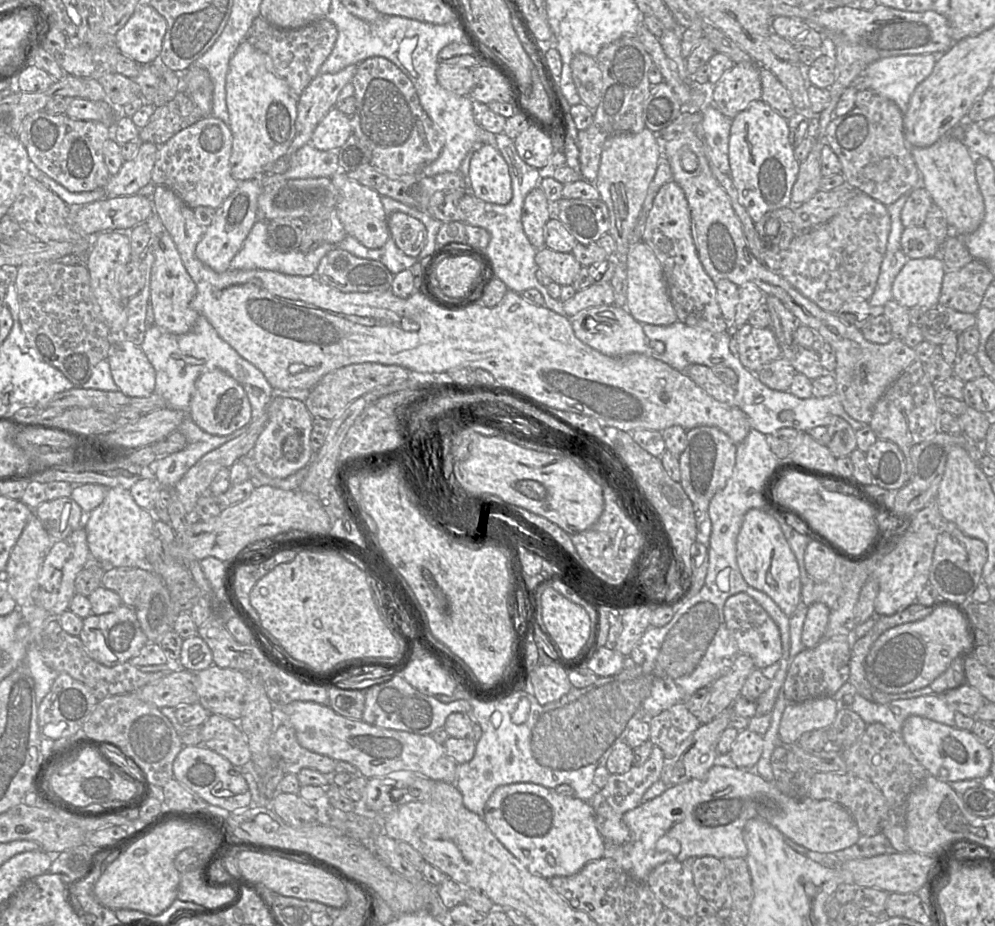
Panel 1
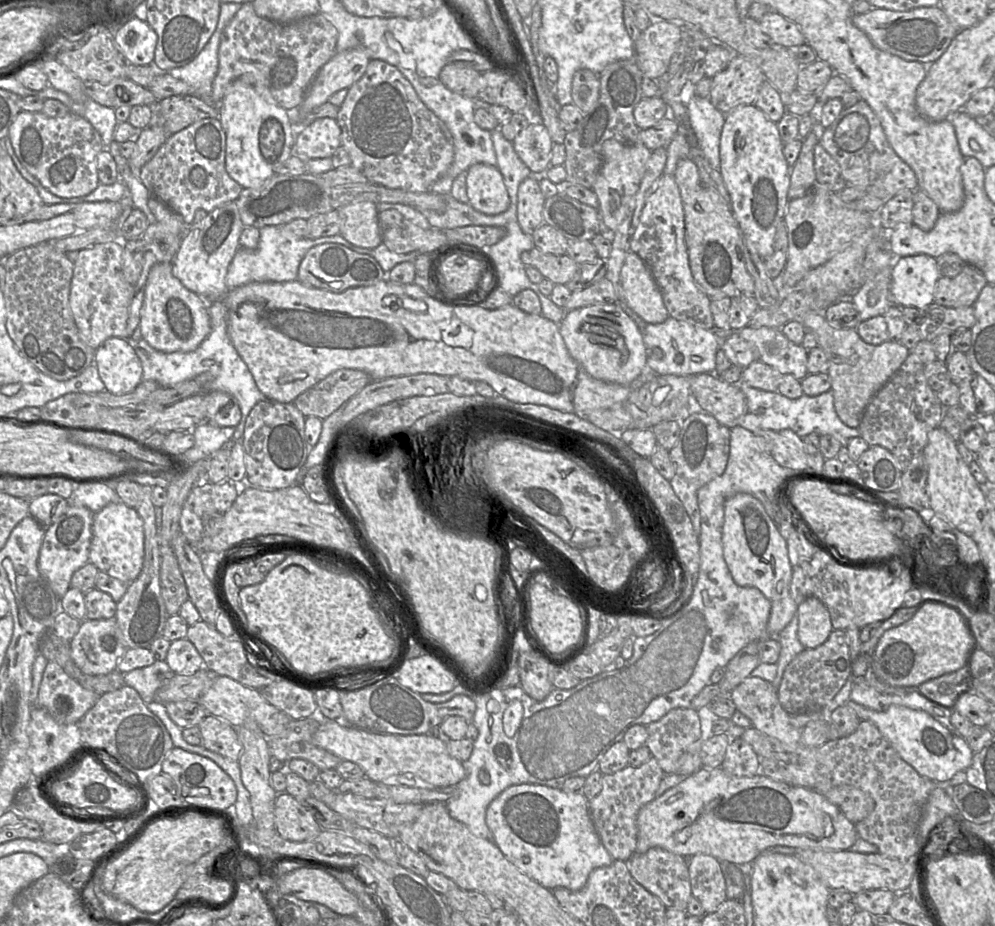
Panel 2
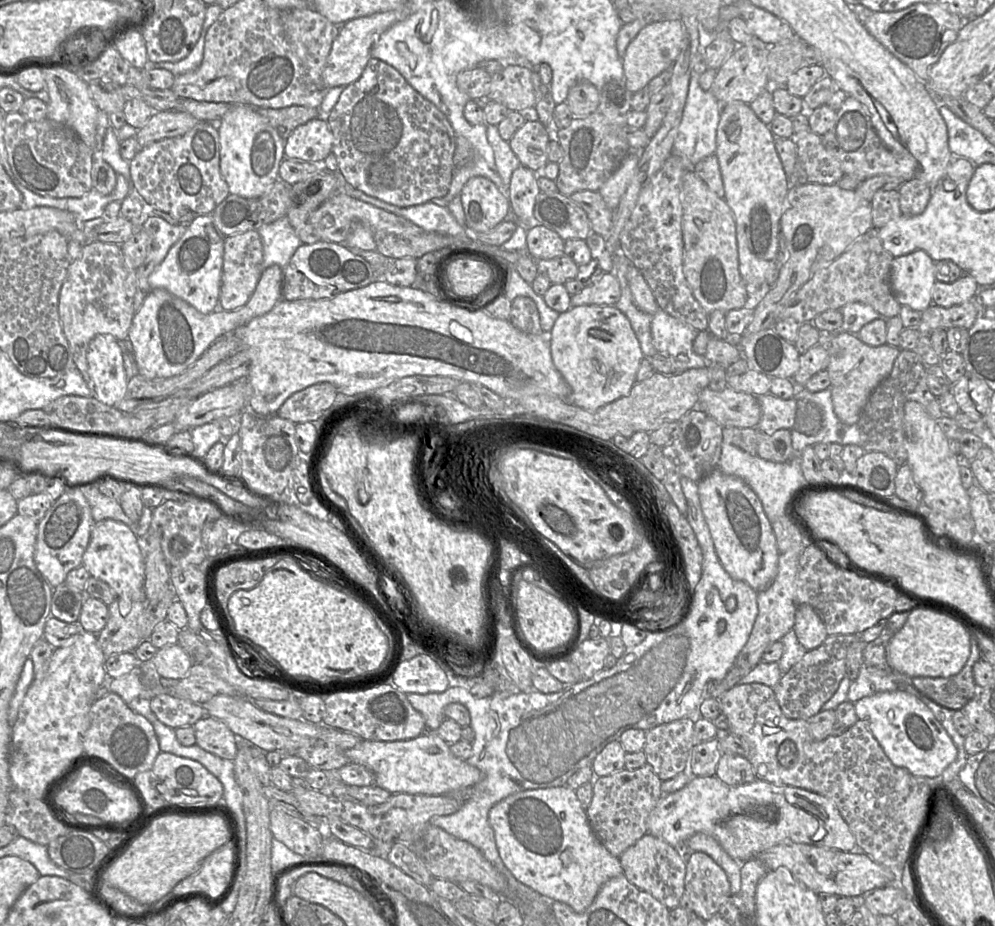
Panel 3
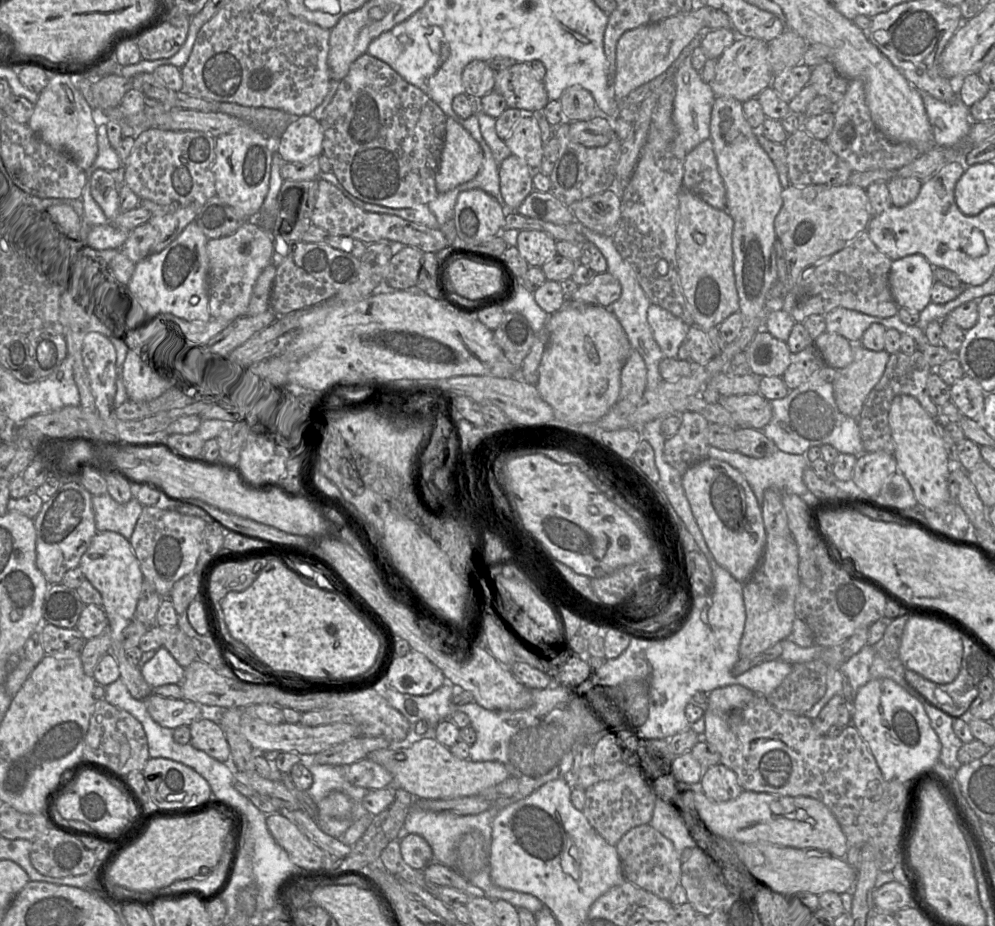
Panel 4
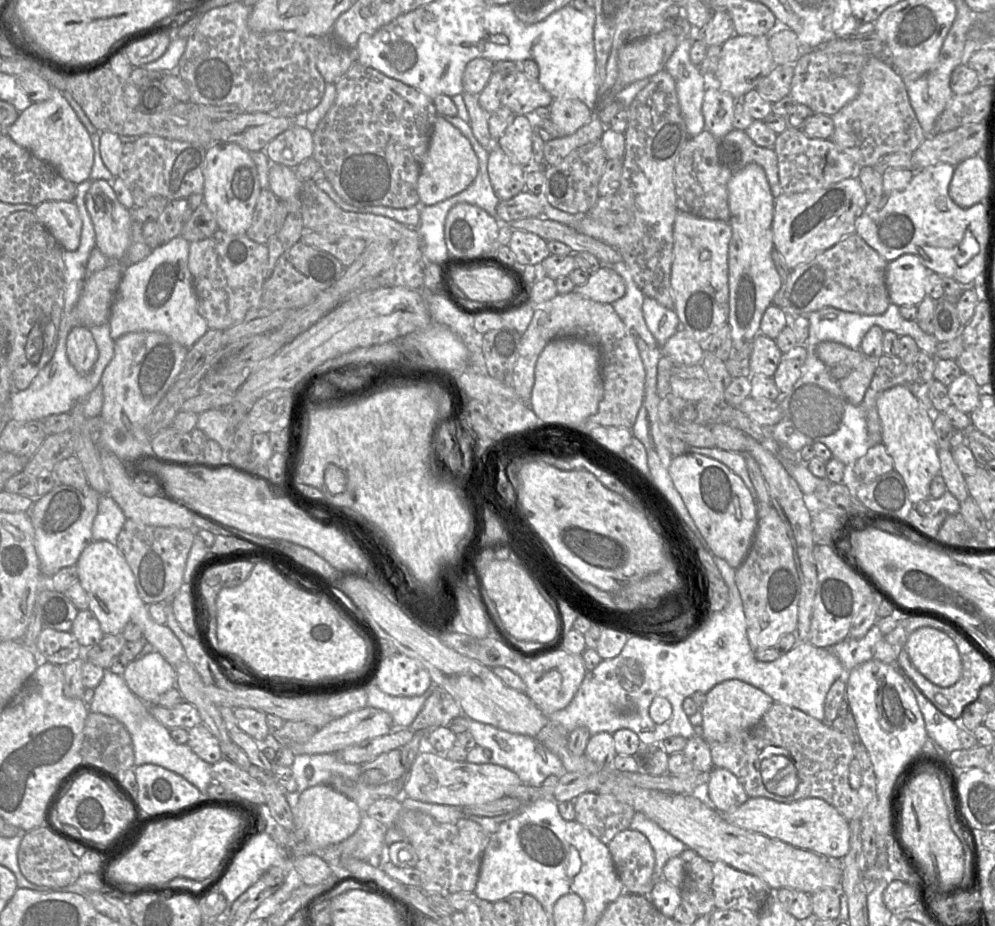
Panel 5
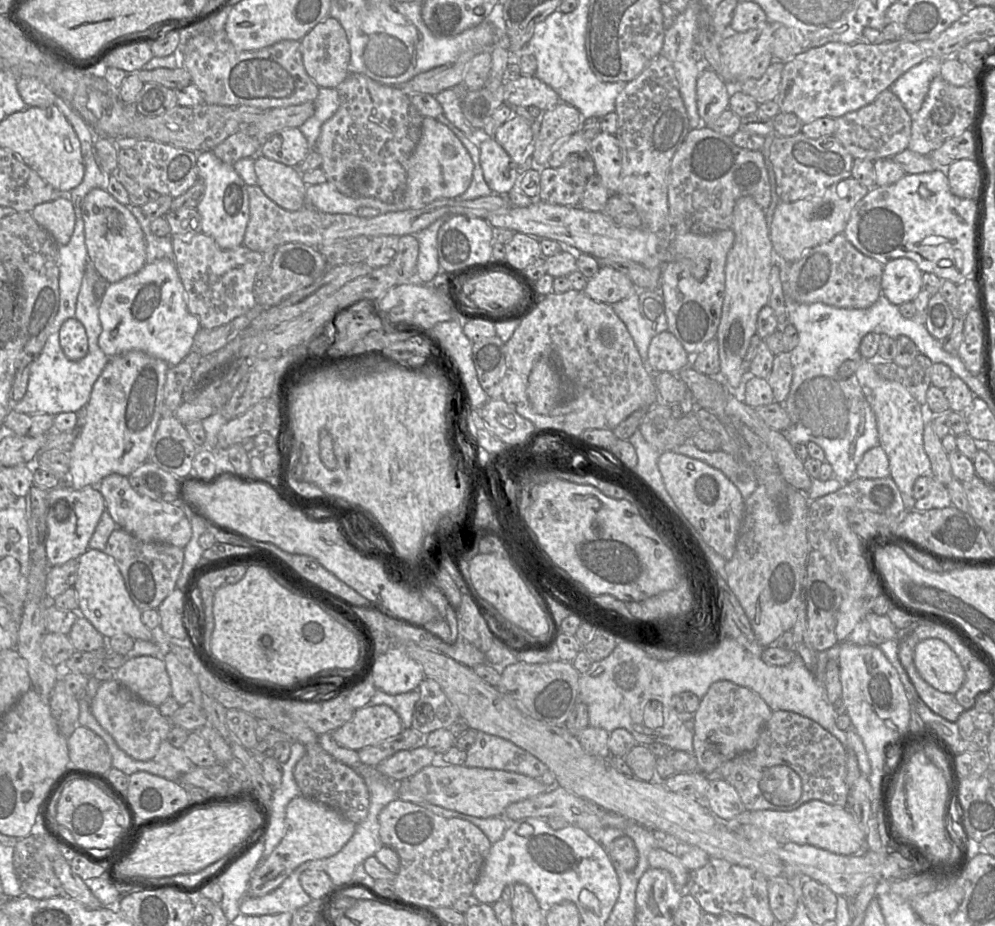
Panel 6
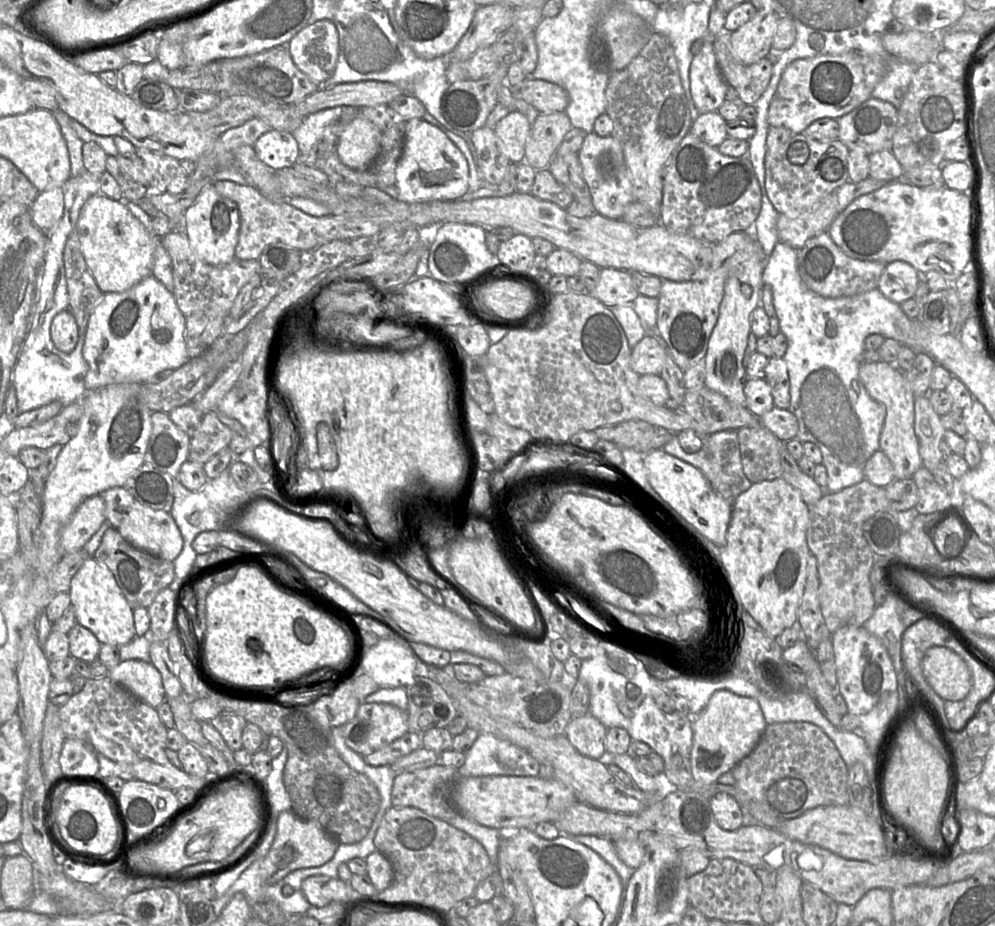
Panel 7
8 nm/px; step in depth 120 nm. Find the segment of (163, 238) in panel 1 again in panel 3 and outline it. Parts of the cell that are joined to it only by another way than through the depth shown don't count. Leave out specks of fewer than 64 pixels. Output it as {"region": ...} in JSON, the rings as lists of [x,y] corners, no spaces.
{"region":[[[272,265],[266,268],[258,281],[256,289],[248,302],[232,311],[216,309],[210,314],[202,314],[186,301],[171,294],[165,289],[151,290],[142,306],[136,311],[128,333],[128,340],[132,344],[138,374],[149,378],[168,378],[182,373],[191,366],[206,350],[222,335],[229,335],[240,326],[270,312],[282,300],[283,268]]]}

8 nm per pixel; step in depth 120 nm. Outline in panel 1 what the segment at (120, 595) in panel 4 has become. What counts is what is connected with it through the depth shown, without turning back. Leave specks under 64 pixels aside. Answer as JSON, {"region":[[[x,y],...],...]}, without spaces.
{"region":[[[108,488],[102,503],[84,520],[91,559],[108,567],[143,566],[155,520],[152,512],[137,505],[129,490]]]}

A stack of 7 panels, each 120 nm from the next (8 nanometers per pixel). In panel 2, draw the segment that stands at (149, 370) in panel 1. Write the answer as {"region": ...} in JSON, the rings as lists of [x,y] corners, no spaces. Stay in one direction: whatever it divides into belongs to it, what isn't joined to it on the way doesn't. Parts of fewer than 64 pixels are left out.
{"region":[[[111,337],[96,350],[94,365],[105,385],[114,395],[132,392],[143,380],[141,362],[128,339]]]}

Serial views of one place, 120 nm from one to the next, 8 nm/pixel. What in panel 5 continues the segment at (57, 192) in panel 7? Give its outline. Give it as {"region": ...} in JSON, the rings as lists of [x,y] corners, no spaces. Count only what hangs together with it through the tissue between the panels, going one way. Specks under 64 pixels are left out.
{"region":[[[74,201],[43,202],[34,214],[64,250],[79,247],[82,220]]]}

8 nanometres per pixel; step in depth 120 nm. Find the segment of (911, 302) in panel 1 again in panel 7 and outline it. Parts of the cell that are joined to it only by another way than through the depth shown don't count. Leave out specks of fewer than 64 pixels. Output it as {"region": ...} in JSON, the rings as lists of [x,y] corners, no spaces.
{"region":[[[896,260],[886,264],[877,289],[887,299],[901,304],[914,297],[919,281],[920,274],[912,265]]]}

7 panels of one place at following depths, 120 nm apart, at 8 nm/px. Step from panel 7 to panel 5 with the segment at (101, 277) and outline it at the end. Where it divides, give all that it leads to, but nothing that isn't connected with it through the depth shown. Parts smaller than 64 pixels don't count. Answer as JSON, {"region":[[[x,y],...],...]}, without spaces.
{"region":[[[102,179],[92,183],[85,204],[95,230],[96,247],[120,264],[131,243],[130,210],[119,202],[110,183]]]}

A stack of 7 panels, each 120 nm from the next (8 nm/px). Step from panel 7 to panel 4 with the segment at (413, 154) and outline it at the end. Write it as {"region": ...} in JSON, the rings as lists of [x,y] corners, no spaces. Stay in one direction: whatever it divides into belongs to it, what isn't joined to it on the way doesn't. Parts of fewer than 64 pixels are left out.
{"region":[[[448,117],[446,135],[436,189],[446,193],[475,178],[483,164],[483,150],[471,134],[457,121]]]}

